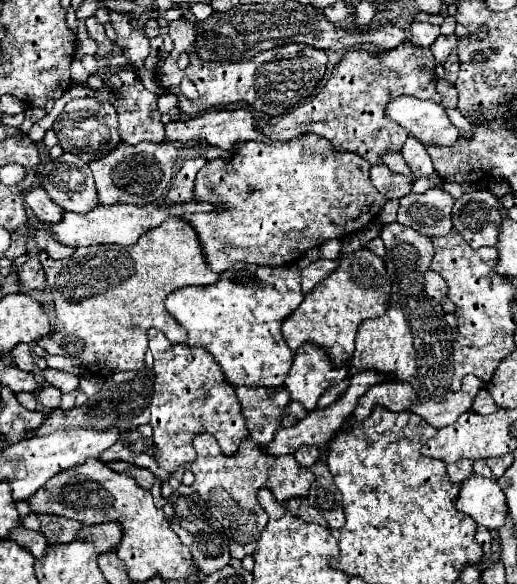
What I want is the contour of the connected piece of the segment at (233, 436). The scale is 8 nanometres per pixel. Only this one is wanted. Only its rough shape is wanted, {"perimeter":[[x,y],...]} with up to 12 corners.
{"perimeter":[[149,330],[153,454],[175,472],[211,432],[249,438],[235,386],[203,348]]}

